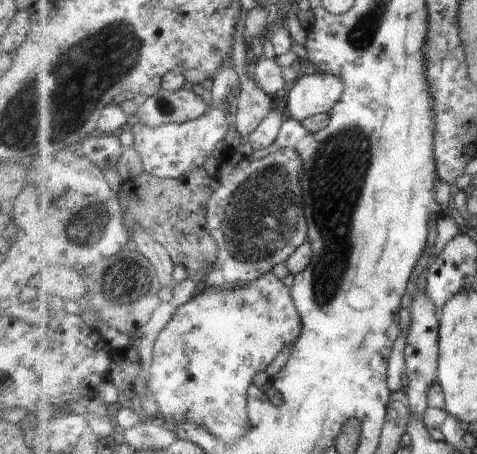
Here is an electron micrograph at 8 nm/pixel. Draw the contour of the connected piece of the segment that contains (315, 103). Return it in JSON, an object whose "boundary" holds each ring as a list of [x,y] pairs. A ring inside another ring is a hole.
{"boundary":[[[326,71],[301,75],[289,88],[288,109],[299,121],[322,114],[332,113],[347,91],[342,77]]]}

